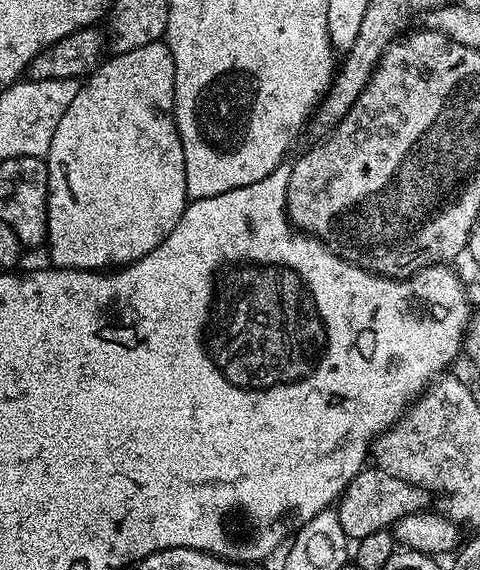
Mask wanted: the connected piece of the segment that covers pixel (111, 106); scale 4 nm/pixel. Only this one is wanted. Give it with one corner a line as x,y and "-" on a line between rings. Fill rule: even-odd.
167,42
105,58
80,83
46,156
48,259
53,268
119,269
158,249
190,200
174,108
174,57

